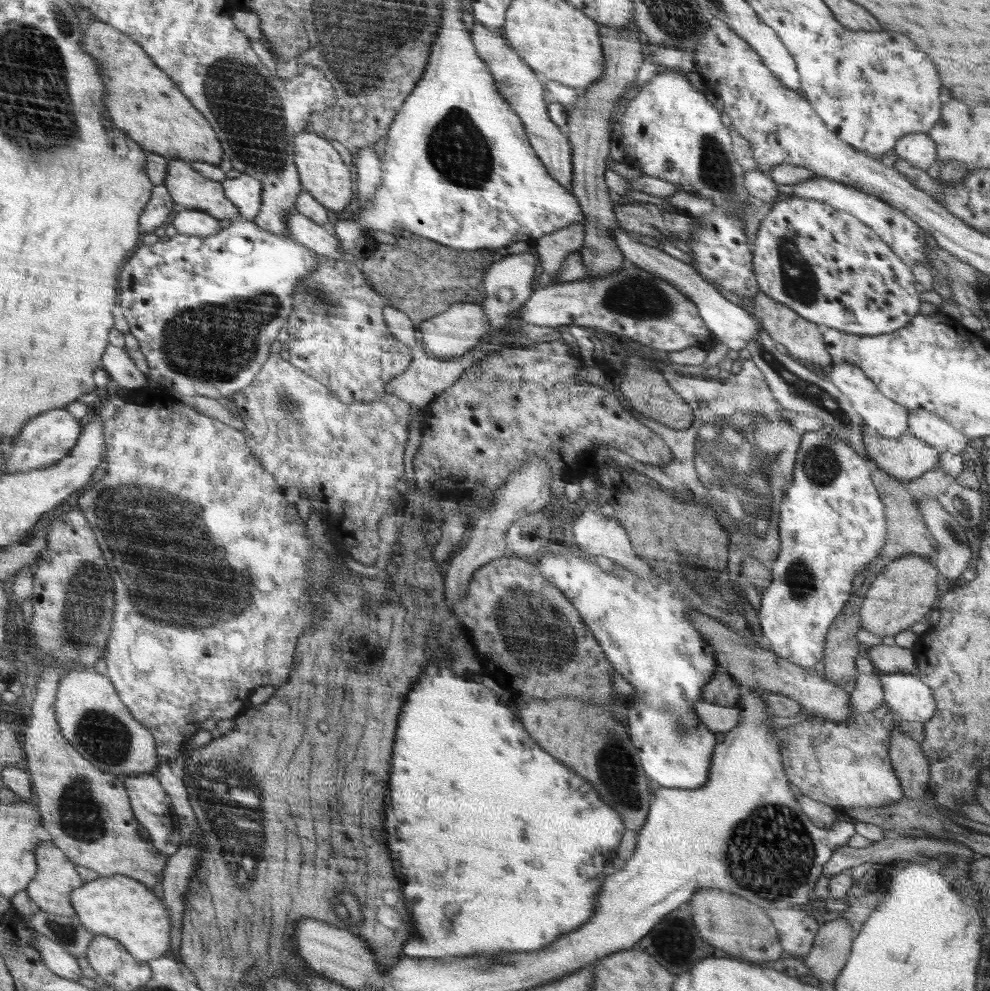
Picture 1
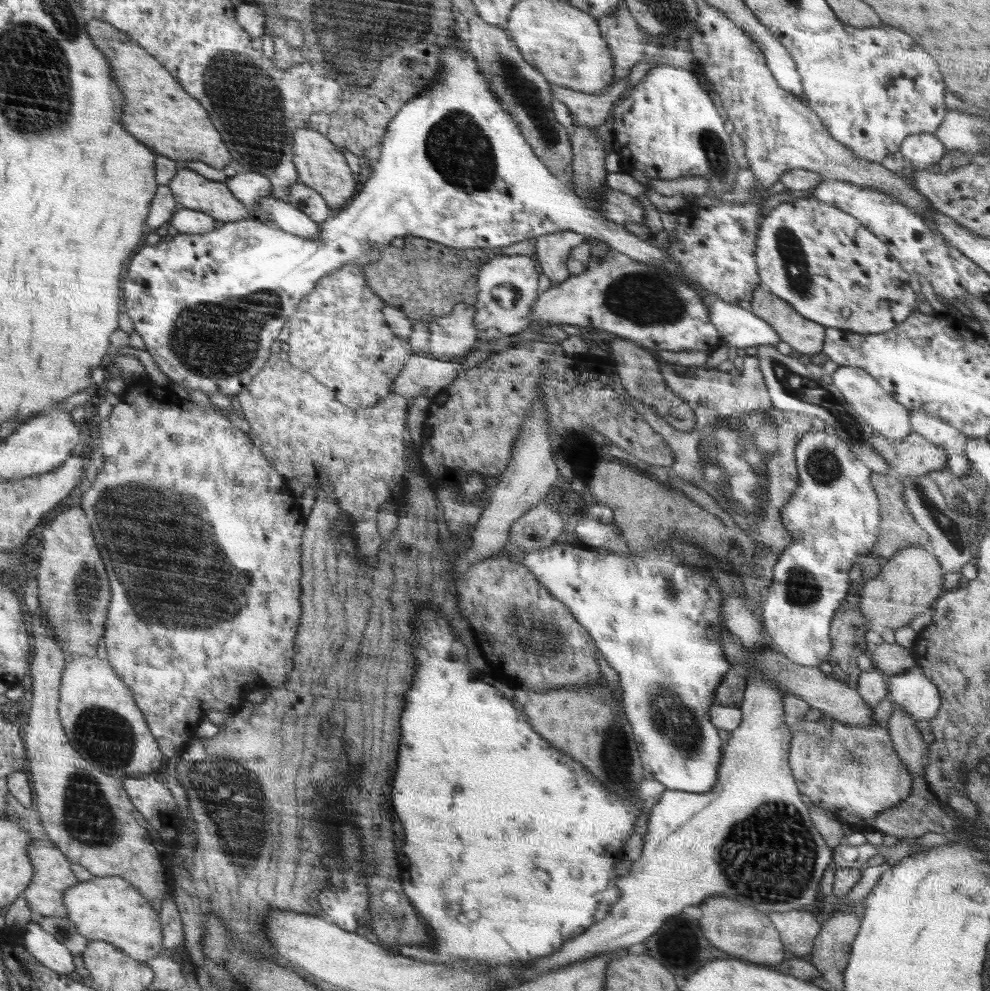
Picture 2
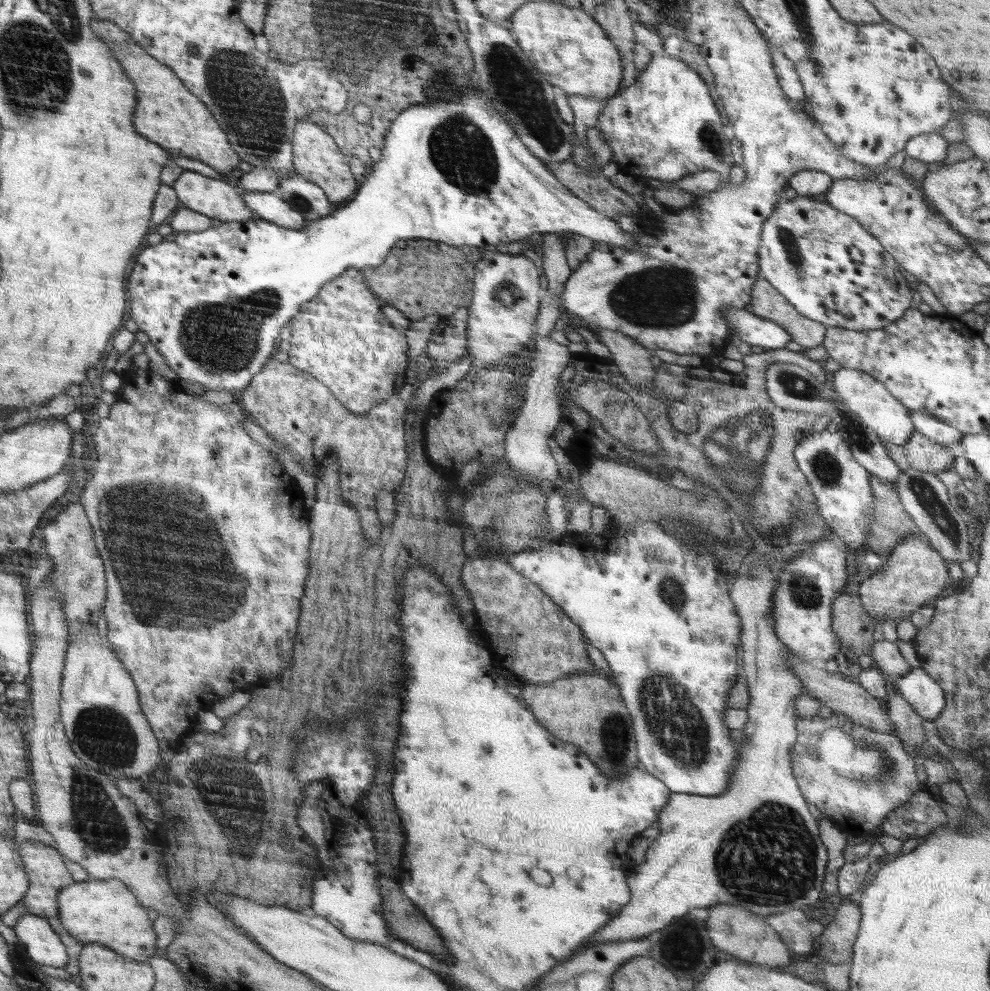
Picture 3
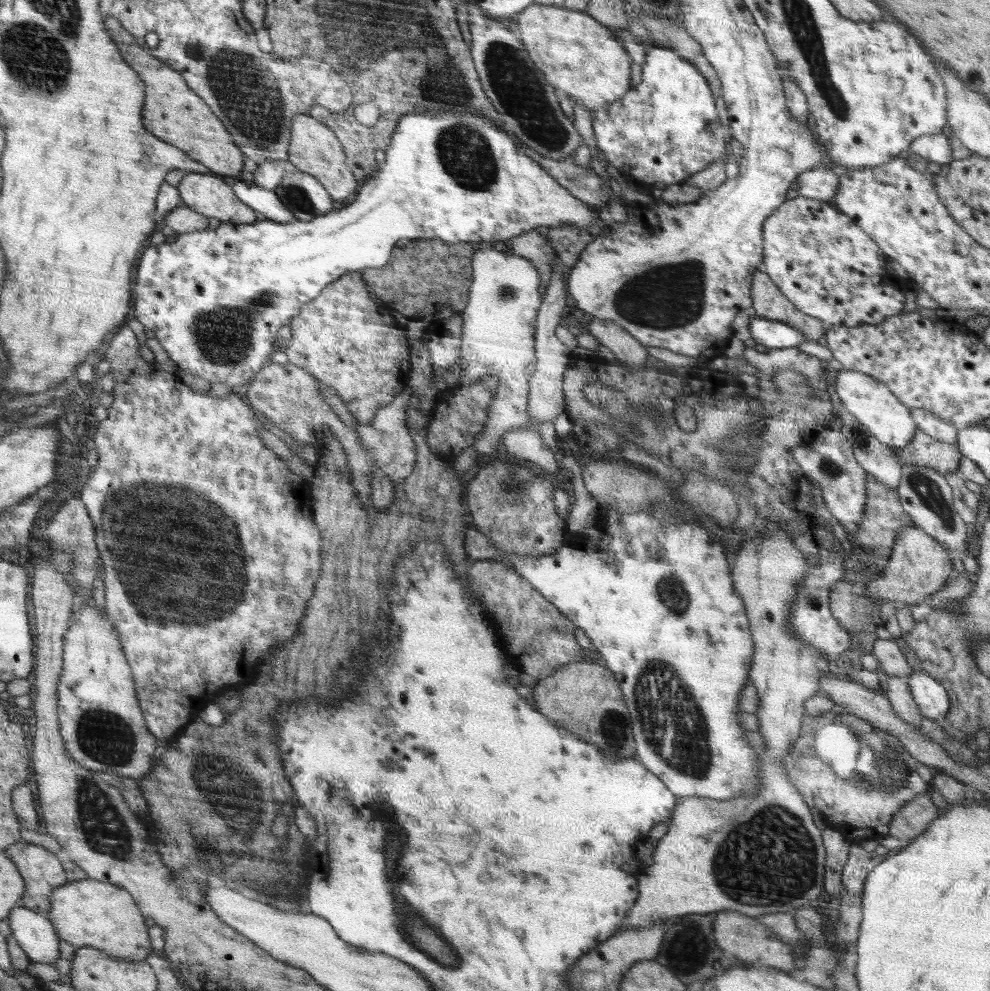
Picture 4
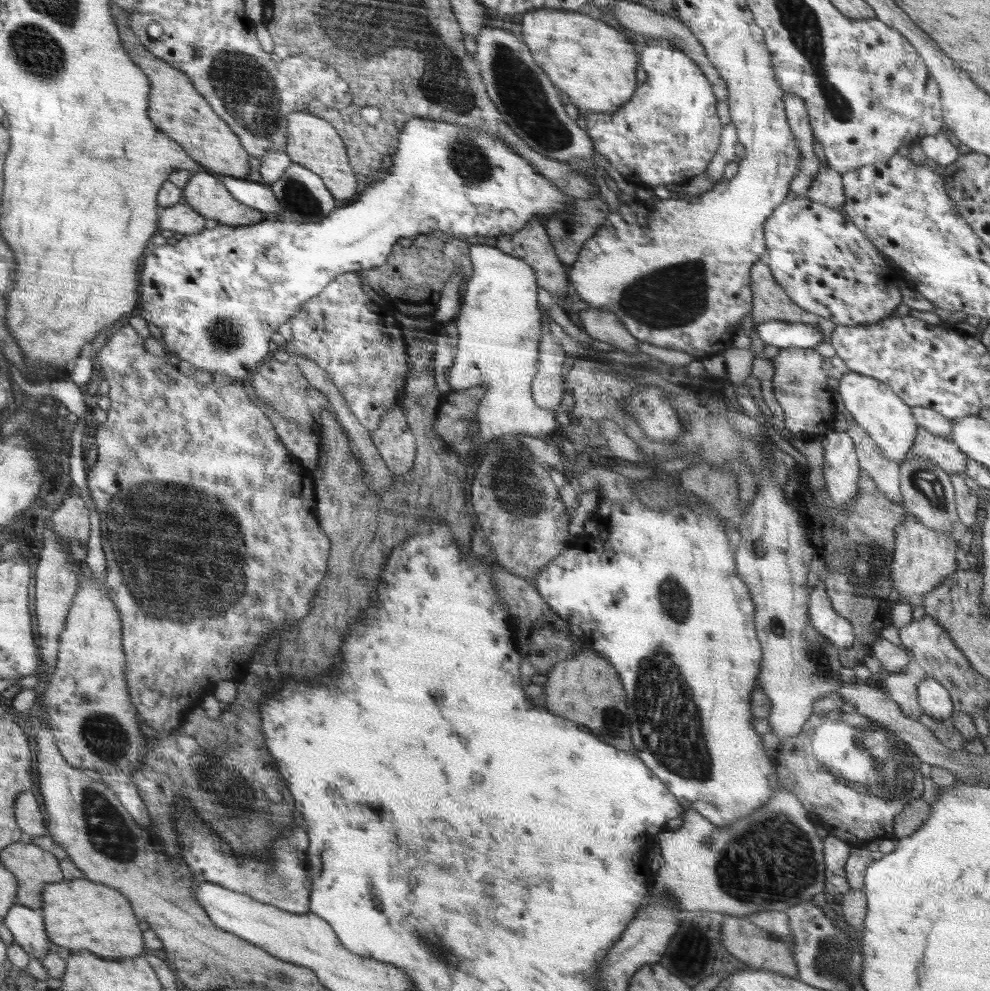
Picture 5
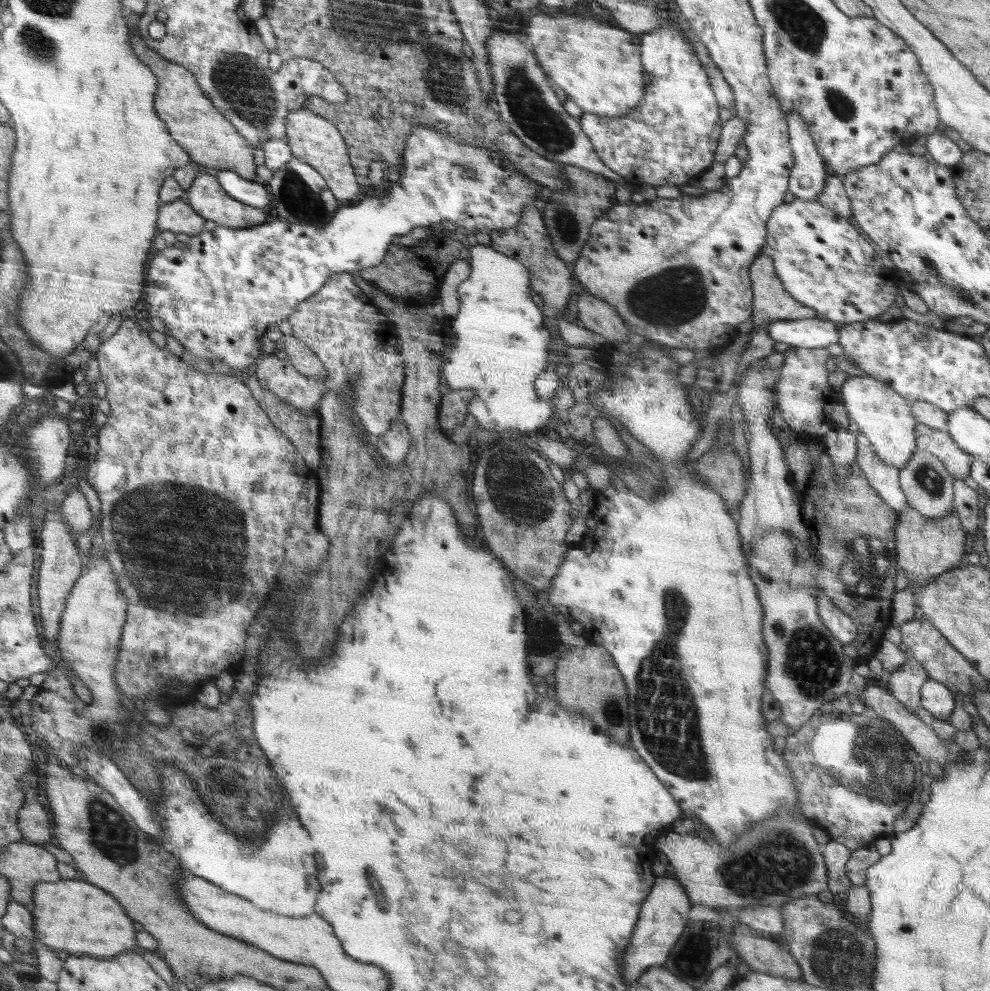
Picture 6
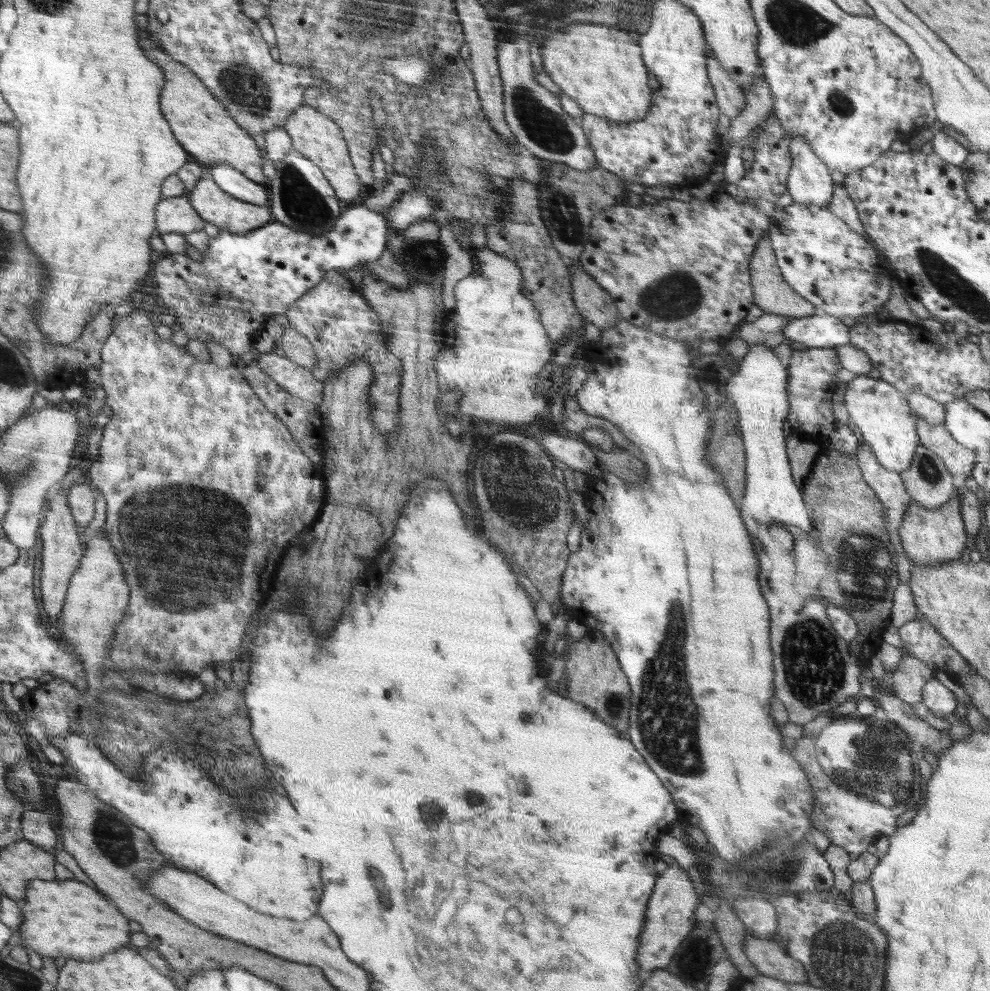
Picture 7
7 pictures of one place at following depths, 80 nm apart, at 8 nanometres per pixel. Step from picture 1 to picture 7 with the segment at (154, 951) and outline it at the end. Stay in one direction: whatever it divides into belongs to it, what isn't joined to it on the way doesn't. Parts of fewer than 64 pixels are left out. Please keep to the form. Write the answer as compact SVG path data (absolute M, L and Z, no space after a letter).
M36 878L29 882L25 900L22 902L23 924L18 932L24 940L30 953L38 953L42 957L56 958L63 956L67 959L80 959L93 961L102 958L104 954L112 953L125 946L131 940L128 920L109 898L104 898L101 891L88 886L74 878L70 880L45 881Z

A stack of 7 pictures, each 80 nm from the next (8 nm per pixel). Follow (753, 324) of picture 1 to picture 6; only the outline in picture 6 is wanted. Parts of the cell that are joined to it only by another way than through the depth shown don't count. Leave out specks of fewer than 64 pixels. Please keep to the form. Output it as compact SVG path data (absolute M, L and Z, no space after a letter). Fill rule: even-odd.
M416 125L414 132L412 132L410 138L406 140L407 148L404 154L405 167L399 171L400 177L397 182L390 185L385 193L376 194L376 196L369 196L364 198L362 202L358 204L352 204L348 208L340 208L338 212L335 212L330 219L329 223L326 223L323 227L313 227L303 224L292 224L288 221L280 218L272 217L267 220L263 225L255 227L245 228L232 228L227 226L218 225L212 231L204 231L197 235L191 235L190 240L185 244L184 248L179 248L174 245L166 247L161 251L156 251L156 254L152 255L151 264L148 265L147 270L147 292L146 299L148 302L148 310L150 316L154 318L160 318L164 322L165 334L176 338L185 350L188 350L190 354L194 354L194 358L204 358L206 362L214 362L217 358L221 360L232 373L244 372L244 368L248 364L254 364L260 356L262 356L262 338L264 338L264 332L268 328L272 328L274 324L280 324L282 320L287 320L295 310L298 308L302 301L306 301L312 295L319 293L319 291L326 284L327 280L334 273L340 272L355 272L370 268L372 266L378 266L383 258L387 254L387 250L390 248L393 242L395 242L401 235L408 234L414 228L420 228L425 226L429 228L440 229L446 223L450 224L453 229L458 228L466 230L470 235L475 232L490 233L493 230L508 230L513 226L519 224L521 217L523 216L523 209L527 208L529 202L535 204L541 204L544 196L550 194L544 187L534 182L531 178L528 178L524 173L521 173L516 167L513 167L508 161L501 159L496 154L490 154L482 148L471 147L470 143L459 141L452 135L445 135L438 129L433 129L428 125ZM820 319L771 321L768 336L775 342L806 349L824 348L839 342L838 323Z

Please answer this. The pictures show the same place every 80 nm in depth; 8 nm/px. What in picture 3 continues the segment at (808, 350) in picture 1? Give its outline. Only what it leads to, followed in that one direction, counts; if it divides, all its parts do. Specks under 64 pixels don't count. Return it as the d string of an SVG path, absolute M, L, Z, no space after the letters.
M757 277L752 292L753 313L779 324L791 336L792 342L810 349L823 343L827 326L800 314L768 280Z

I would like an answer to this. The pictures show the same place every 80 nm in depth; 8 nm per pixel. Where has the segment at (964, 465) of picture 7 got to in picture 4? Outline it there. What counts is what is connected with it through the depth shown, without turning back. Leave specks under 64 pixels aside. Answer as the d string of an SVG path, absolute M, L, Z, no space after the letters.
M920 429L903 448L892 452L902 464L919 464L936 469L940 474L959 470L962 454L955 444L930 438Z

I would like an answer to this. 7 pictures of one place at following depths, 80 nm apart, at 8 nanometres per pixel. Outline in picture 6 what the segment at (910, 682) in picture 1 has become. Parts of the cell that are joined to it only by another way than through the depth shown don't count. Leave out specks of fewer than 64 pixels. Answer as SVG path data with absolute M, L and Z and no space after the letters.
M928 679L921 688L921 706L932 716L947 720L958 706L954 695L941 682Z

